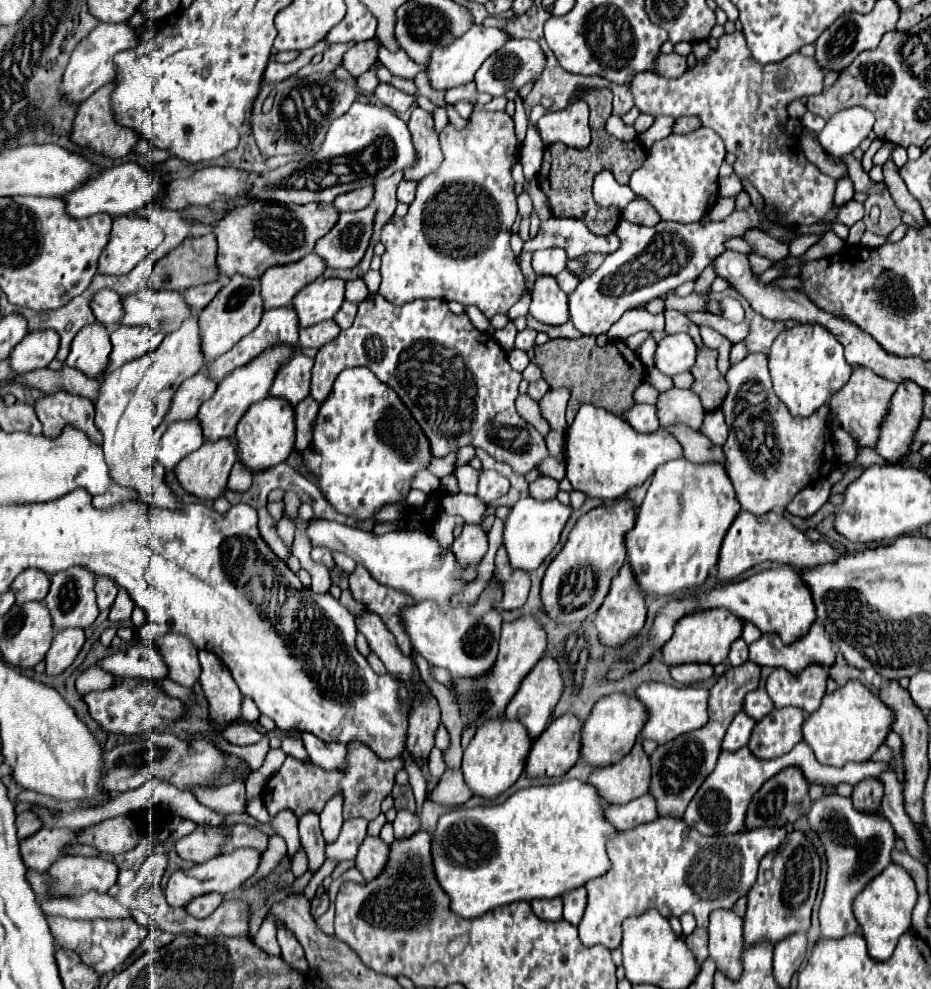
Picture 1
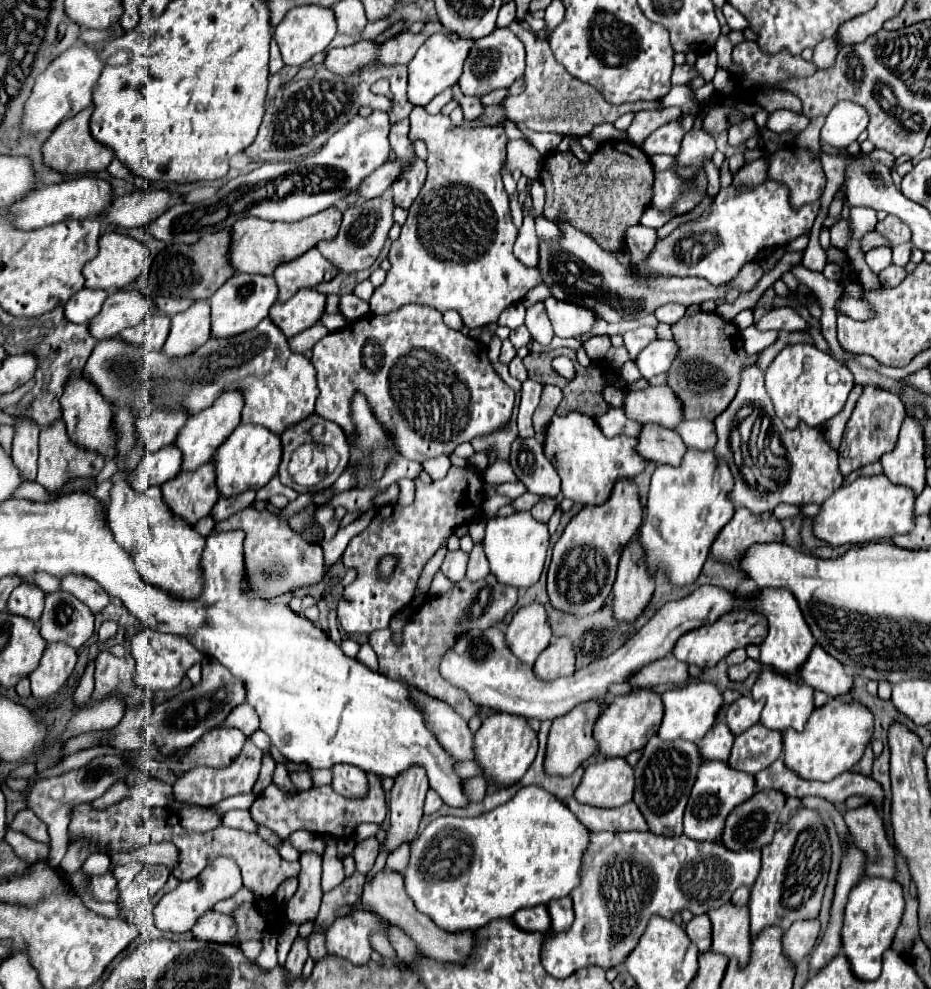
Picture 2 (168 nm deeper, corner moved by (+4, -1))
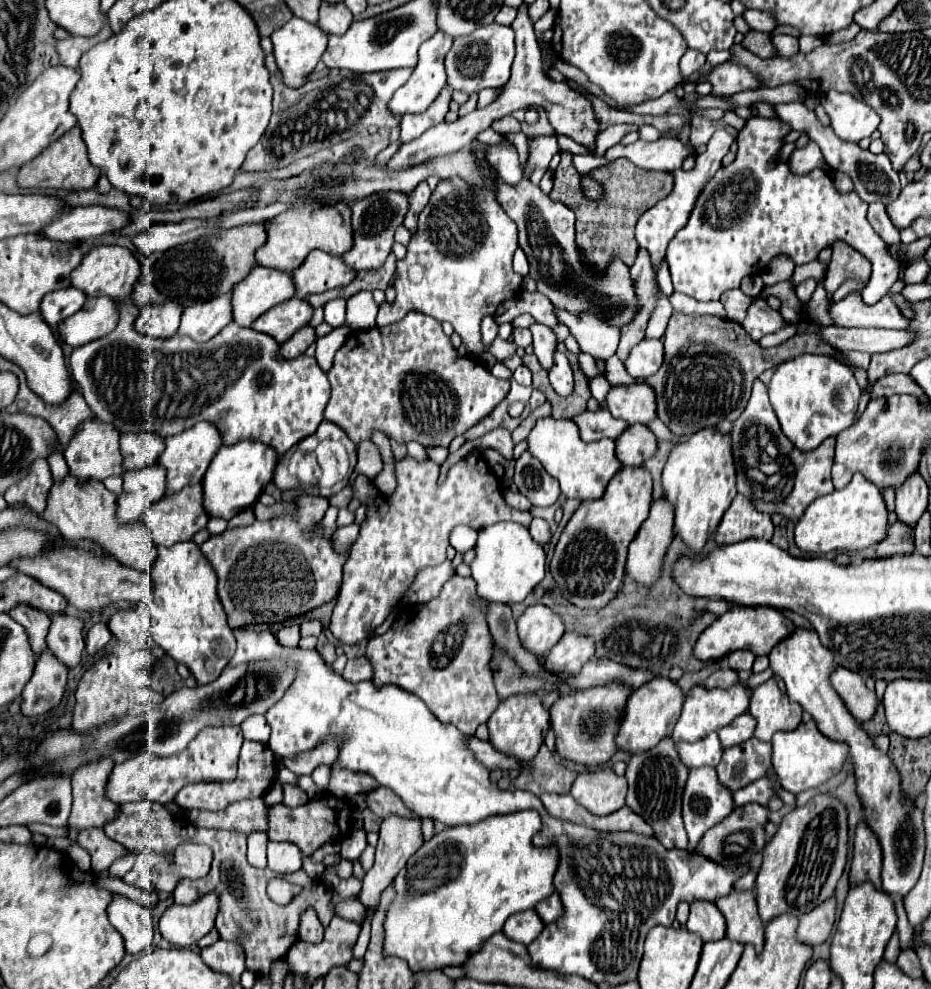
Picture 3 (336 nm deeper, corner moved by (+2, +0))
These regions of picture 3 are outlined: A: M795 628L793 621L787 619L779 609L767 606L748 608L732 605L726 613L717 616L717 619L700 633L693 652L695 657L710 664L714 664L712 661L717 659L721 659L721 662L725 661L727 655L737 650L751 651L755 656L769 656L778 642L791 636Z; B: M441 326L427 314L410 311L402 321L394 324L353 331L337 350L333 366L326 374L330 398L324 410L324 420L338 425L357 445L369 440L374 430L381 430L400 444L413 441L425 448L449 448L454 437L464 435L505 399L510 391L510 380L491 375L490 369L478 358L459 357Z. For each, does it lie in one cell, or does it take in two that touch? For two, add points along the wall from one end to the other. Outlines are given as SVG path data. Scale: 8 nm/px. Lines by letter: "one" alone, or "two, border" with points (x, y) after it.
A: one
B: one

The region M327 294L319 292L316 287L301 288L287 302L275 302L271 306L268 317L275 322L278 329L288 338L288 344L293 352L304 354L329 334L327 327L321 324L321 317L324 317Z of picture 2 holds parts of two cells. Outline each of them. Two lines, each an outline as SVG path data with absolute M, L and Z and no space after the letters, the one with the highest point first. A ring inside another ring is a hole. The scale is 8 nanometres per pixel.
M316 287L301 288L294 296L291 296L287 302L275 302L271 306L268 317L275 322L278 329L281 330L286 338L291 338L295 334L308 330L310 326L314 326L324 317L327 294L319 292Z
M319 321L314 326L310 326L308 330L303 330L303 332L289 338L288 344L293 352L304 354L307 350L312 350L315 344L329 333L328 328Z

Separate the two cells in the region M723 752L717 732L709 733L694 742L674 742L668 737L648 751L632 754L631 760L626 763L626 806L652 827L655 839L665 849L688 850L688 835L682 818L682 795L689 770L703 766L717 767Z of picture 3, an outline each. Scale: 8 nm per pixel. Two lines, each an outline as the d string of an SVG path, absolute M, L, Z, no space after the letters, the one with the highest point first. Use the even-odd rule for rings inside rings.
M717 732L709 733L702 739L694 742L674 742L676 752L687 770L698 767L717 767L723 756L723 747Z
M663 738L648 751L632 754L631 760L626 764L626 806L652 827L655 839L665 849L688 850L688 835L682 818L682 795L689 770L680 761L672 738Z

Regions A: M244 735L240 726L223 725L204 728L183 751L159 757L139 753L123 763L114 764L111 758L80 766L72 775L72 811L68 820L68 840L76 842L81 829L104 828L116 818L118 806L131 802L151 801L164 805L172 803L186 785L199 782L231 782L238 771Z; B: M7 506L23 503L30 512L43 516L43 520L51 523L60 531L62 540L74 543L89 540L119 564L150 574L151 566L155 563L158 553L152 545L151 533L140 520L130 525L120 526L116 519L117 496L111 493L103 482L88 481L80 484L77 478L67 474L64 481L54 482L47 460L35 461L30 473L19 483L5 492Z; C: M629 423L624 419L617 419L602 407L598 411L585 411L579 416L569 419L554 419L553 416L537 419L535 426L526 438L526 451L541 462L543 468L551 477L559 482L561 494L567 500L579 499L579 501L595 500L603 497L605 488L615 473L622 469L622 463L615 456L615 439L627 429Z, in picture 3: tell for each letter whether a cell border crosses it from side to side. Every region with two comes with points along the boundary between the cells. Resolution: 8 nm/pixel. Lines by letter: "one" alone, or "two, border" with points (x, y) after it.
A: two, border (114, 764), (108, 773), (104, 786), (104, 795), (117, 806)
B: two, border (54, 482), (47, 493), (42, 515)
C: two, border (572, 420), (577, 426), (578, 435), (583, 441), (591, 442), (604, 437), (614, 439)

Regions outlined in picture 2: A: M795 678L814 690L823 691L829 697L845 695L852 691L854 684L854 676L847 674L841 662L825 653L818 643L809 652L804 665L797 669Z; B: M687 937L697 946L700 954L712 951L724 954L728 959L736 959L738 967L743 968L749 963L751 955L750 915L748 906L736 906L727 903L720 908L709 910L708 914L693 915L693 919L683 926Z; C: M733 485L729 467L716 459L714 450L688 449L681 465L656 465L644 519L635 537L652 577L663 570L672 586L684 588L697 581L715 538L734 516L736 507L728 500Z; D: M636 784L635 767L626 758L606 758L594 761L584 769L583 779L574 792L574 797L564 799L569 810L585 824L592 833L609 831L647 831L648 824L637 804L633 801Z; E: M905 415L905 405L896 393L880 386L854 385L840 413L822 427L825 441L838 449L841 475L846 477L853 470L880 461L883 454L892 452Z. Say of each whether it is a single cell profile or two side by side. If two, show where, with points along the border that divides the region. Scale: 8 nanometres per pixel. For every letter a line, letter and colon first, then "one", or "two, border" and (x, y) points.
A: one
B: two, border (708, 914), (711, 924), (710, 950)
C: one
D: two, border (573, 797), (581, 803), (597, 807), (616, 807), (626, 801), (632, 801)
E: two, border (862, 385), (860, 394), (846, 421), (838, 448)

